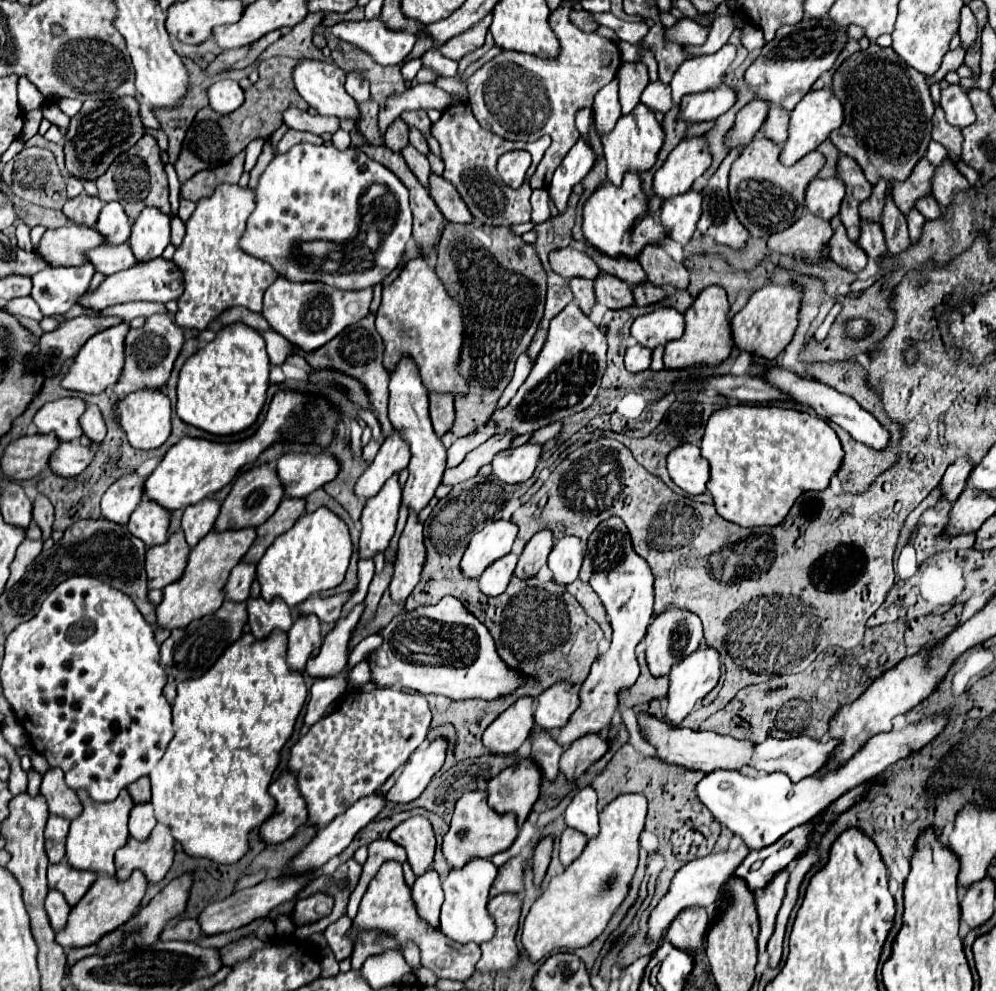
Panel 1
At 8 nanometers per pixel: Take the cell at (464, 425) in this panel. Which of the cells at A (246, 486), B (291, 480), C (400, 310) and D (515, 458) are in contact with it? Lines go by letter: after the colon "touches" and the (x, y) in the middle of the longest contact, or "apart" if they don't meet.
A: apart
B: apart
C: touches (463, 329)
D: apart

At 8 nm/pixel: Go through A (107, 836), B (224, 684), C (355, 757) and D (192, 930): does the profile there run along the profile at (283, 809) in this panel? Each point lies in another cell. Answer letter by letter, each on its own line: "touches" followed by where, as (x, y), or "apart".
A: apart
B: touches (274, 809)
C: touches (300, 793)
D: apart

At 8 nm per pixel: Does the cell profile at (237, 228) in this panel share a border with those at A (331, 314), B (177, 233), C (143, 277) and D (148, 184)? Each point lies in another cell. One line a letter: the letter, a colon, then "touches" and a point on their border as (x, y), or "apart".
A: touches (264, 293)
B: touches (183, 236)
C: touches (181, 277)
D: apart

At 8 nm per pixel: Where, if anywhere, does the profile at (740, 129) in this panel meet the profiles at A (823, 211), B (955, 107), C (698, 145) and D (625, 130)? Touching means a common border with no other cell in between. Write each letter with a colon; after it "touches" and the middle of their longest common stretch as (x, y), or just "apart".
A: apart
B: apart
C: apart
D: apart

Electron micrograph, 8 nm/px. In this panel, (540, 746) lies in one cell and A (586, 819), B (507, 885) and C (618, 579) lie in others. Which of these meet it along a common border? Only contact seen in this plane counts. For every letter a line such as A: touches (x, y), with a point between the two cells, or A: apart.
A: apart
B: apart
C: touches (556, 741)

